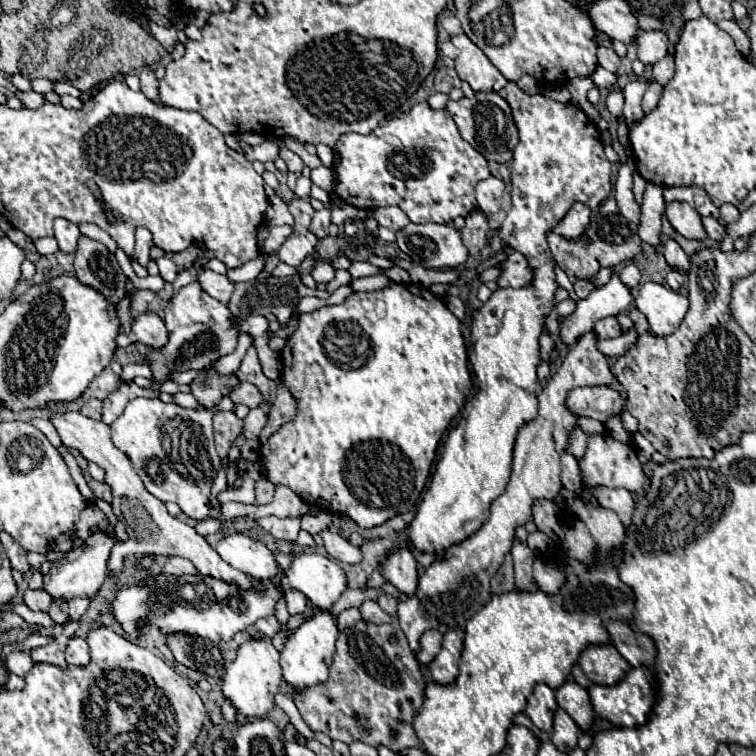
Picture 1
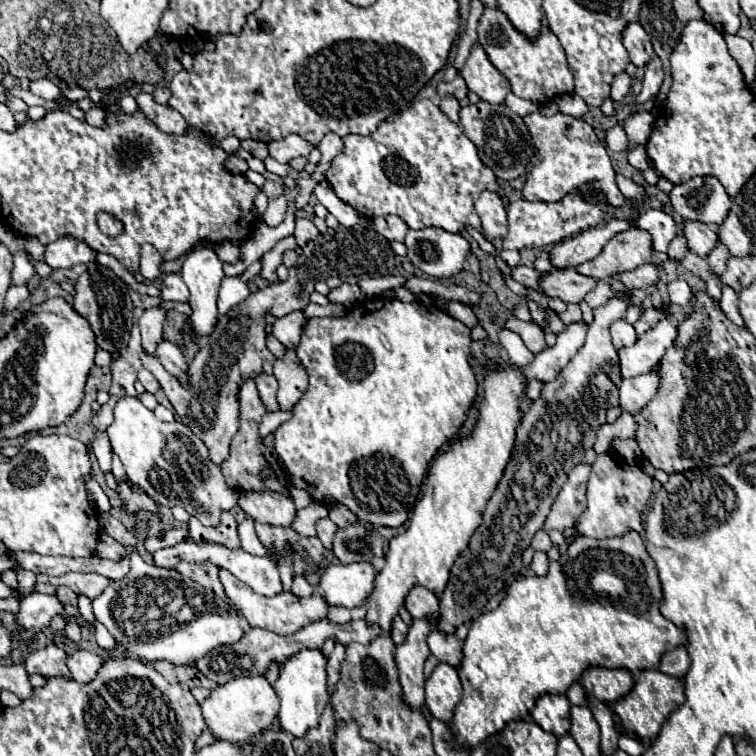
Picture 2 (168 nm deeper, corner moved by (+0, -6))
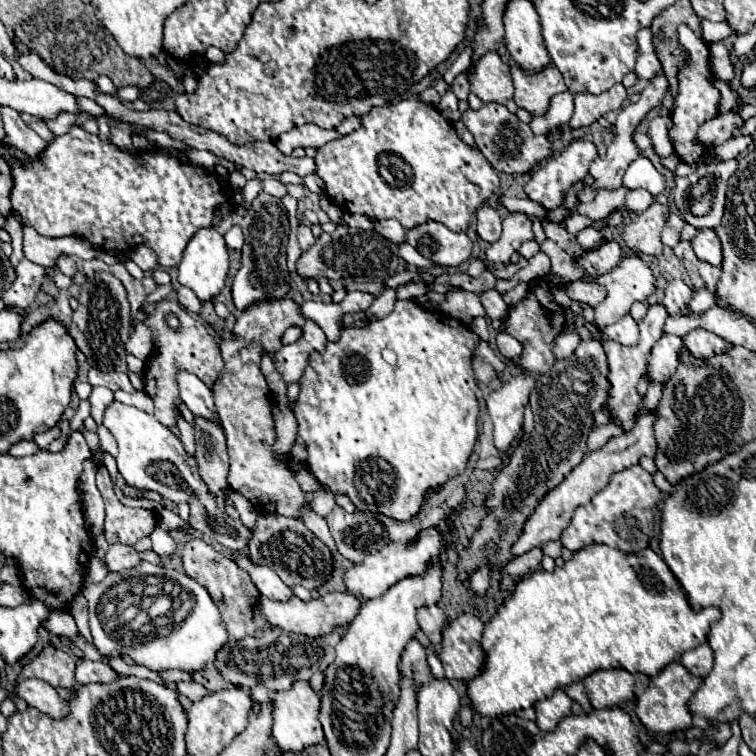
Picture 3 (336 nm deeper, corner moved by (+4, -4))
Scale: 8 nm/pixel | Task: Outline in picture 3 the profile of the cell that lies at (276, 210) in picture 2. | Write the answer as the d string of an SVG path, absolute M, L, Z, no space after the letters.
M260 192L248 210L244 210L242 206L232 206L226 212L226 206L220 206L216 210L216 218L212 226L224 232L224 228L230 228L234 224L240 226L244 232L240 270L234 276L234 284L232 284L234 306L238 310L246 310L256 302L286 298L294 290L294 280L286 268L286 244L290 234L290 222L284 204L278 198Z

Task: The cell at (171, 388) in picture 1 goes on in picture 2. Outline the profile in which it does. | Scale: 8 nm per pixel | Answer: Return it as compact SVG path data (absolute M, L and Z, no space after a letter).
M111 395L110 400L105 405L102 405L100 410L92 412L92 423L98 431L106 431L107 427L113 422L114 407L121 398L122 396Z

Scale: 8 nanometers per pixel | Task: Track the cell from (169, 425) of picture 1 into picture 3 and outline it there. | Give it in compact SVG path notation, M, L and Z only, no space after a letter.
M112 402L104 414L104 426L112 432L118 442L118 470L124 480L136 488L158 492L164 500L190 502L190 526L204 536L220 542L232 552L244 552L252 532L242 522L232 522L224 510L226 496L212 498L198 474L198 464L184 452L182 442L172 434L170 428L162 426L152 414L146 414L134 406Z

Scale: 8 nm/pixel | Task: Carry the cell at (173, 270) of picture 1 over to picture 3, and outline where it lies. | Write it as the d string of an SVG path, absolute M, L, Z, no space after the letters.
M180 288L178 292L178 302L190 312L190 314L196 314L196 316L200 316L200 312L202 312L202 302L198 300L198 296L194 296L194 292L190 290L190 288Z

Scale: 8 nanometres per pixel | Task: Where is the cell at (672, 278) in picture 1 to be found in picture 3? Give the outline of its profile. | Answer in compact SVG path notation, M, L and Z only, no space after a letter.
M672 280L666 286L662 304L666 306L666 312L670 316L684 316L684 314L688 314L692 296L694 296L694 292L690 286L686 286L682 280Z

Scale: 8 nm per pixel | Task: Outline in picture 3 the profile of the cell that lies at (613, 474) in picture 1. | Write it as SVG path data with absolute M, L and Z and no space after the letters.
M640 466L616 472L610 484L592 496L590 504L584 504L574 512L568 528L562 532L562 544L572 552L590 544L606 544L628 554L640 552L648 548L654 538L654 510L660 500L662 492L654 486L650 474Z

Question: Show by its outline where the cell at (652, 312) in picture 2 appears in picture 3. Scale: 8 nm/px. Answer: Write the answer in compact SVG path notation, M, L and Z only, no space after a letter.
M704 288L704 290L700 290L700 292L694 294L694 298L692 298L692 302L690 302L690 312L692 312L692 314L698 314L698 312L704 312L704 310L712 308L714 304L716 304L714 294Z

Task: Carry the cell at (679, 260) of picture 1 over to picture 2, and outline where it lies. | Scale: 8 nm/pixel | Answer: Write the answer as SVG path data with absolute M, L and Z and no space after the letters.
M678 236L670 242L670 248L668 248L668 258L670 260L676 260L680 262L684 258L684 254L688 252L688 246L686 246L686 238L684 236Z

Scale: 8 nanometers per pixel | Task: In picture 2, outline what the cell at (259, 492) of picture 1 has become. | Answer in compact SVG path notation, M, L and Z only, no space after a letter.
M254 524L260 542L272 552L276 558L276 566L282 576L282 586L288 592L294 574L316 572L322 562L324 546L318 538L306 538L294 532L292 528L270 526L270 524Z

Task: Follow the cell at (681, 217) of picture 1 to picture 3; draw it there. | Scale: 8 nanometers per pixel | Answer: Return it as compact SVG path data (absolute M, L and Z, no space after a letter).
M700 230L696 234L696 238L692 240L692 248L696 252L696 256L712 266L722 264L722 248L720 248L720 238L716 236L714 230Z

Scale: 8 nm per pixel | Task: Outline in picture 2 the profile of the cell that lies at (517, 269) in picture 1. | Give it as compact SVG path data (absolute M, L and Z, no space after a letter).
M552 268L540 278L540 290L548 298L560 298L566 304L578 304L596 286L594 278L578 274L574 268Z

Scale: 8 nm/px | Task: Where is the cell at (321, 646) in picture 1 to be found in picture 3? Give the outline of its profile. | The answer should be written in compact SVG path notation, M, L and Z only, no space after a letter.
M296 682L290 690L286 692L276 692L274 694L274 728L272 736L282 752L300 752L304 748L316 746L324 742L324 732L318 722L318 712L320 712L320 698L318 694L310 688L308 682Z

